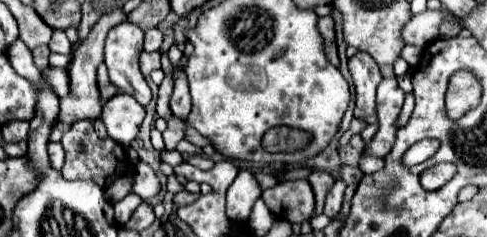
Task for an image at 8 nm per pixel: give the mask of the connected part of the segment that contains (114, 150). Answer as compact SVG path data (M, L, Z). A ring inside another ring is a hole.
M77 121L73 123L61 137L61 145L65 149L65 165L61 169L65 179L87 179L97 183L101 189L107 189L115 177L125 173L129 167L129 157L125 147L119 147L115 141L99 139L91 121Z

